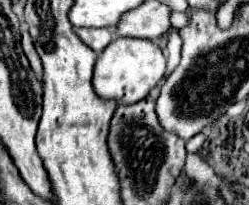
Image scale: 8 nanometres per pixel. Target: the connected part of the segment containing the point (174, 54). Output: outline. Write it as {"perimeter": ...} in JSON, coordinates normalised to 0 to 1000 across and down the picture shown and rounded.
{"perimeter":[[[691,141],[691,151],[675,156],[675,205],[667,220],[667,283],[671,283],[671,356],[639,405],[647,420],[659,410],[667,390],[667,371],[691,356],[699,327],[715,317],[715,298],[723,298],[723,229],[731,229],[731,190],[723,190],[723,171],[715,171],[715,151],[707,141]]]}

